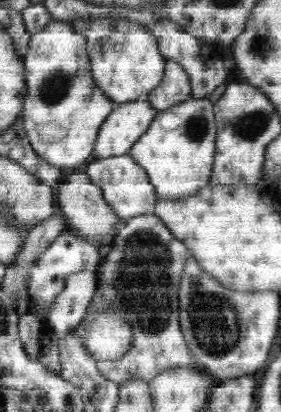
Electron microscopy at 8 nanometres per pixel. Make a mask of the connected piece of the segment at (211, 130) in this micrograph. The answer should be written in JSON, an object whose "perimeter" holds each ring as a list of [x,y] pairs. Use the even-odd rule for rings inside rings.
{"perimeter":[[[189,98],[167,111],[161,111],[152,120],[143,136],[129,150],[129,155],[145,168],[149,181],[155,187],[159,199],[175,200],[201,193],[208,186],[209,176],[213,170],[217,125],[214,119],[214,105],[209,98]]]}

